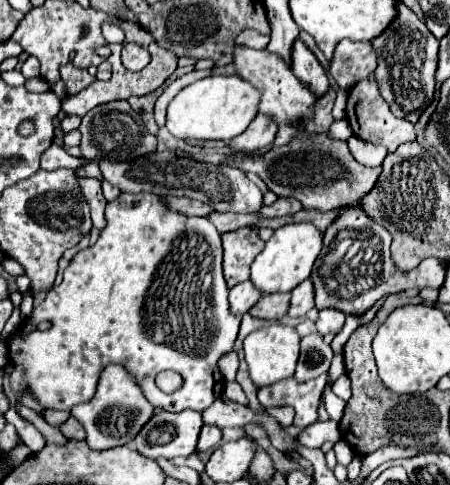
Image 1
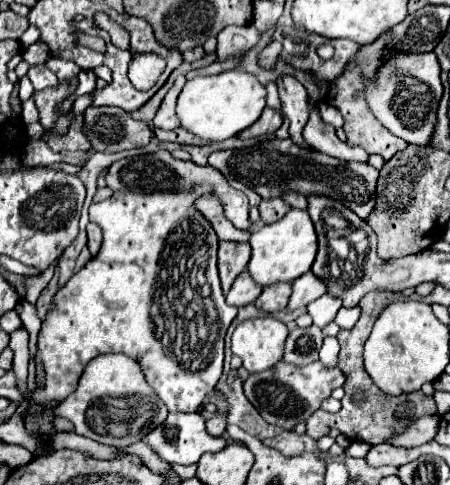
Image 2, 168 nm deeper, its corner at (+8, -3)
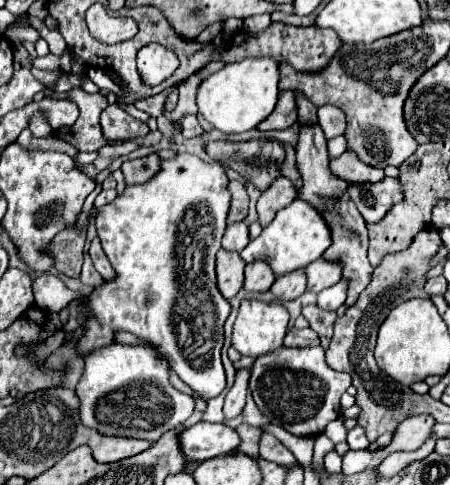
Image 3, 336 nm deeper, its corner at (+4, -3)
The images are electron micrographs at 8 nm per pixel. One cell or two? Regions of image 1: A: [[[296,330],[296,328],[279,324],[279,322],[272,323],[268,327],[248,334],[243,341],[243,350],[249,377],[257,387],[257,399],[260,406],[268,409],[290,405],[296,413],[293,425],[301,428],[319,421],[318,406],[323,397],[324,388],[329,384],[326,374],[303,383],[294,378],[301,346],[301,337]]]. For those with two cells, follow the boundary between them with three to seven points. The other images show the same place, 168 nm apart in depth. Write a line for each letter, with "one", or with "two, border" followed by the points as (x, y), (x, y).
A: two, border (293, 377), (278, 380), (271, 385), (260, 387), (257, 390)

